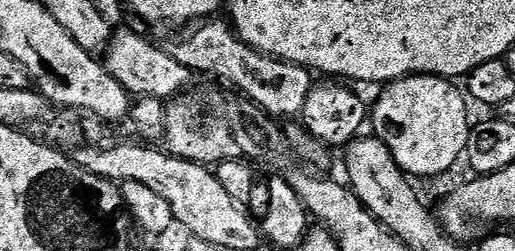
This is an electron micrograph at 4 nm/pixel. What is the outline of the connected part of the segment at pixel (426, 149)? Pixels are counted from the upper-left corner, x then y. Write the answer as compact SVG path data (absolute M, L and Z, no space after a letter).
M411 75L405 79L396 79L392 83L387 84L383 88L384 91L376 99L376 104L373 102L370 107L370 127L373 127L375 138L380 139L386 145L386 149L390 149L390 153L394 157L394 161L399 165L404 174L409 177L415 177L415 175L421 175L422 178L428 179L431 175L444 175L456 162L461 162L464 150L466 149L466 141L468 140L468 133L470 130L470 122L468 123L468 107L470 108L469 100L466 98L465 92L460 91L455 82L451 79L440 79L436 75Z

